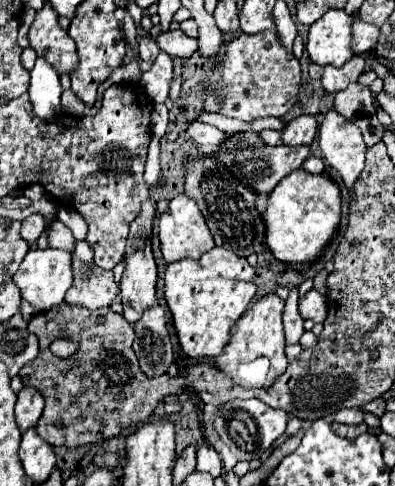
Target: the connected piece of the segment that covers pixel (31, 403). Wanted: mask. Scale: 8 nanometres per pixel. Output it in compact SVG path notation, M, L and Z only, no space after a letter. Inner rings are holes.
M24 387L18 393L18 403L16 403L16 423L20 433L26 433L28 429L36 427L40 415L44 409L44 399L38 391L32 387Z

